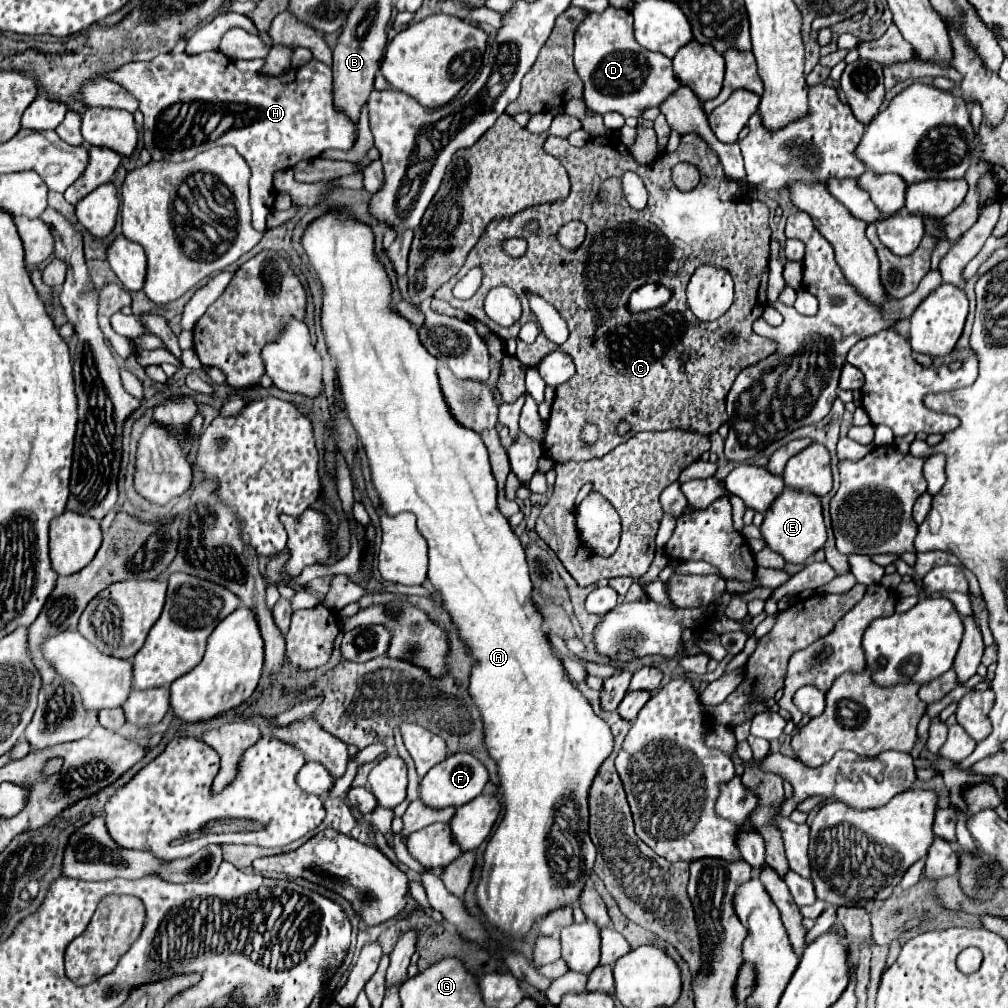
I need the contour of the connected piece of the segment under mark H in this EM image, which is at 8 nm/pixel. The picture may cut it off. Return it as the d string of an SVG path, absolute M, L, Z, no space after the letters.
M220 51L206 53L164 53L152 61L126 63L114 71L104 71L100 77L120 83L130 95L140 101L140 111L144 113L144 127L152 133L146 135L146 149L152 159L184 161L192 159L196 153L206 151L214 145L234 145L238 153L250 165L250 207L252 207L252 227L256 231L266 229L266 217L272 211L276 197L272 175L278 169L294 167L302 159L314 159L326 149L350 151L356 145L358 125L344 115L344 111L334 105L334 83L332 69L316 59L300 69L290 69L278 77L264 77L256 73L242 73L228 61Z

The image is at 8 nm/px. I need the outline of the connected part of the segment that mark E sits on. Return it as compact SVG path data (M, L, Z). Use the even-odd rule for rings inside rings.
M786 487L782 495L770 505L770 509L764 515L760 531L766 541L766 547L780 553L786 559L786 563L794 565L806 565L808 557L812 557L818 549L822 549L828 537L820 499L810 491L796 491L790 487Z

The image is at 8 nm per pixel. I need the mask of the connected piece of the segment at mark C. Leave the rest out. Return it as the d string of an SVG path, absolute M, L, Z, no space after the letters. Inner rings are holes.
M696 133L682 135L680 147L674 153L656 157L654 165L636 163L628 147L616 137L596 137L578 149L572 147L568 139L548 135L544 151L558 157L566 167L572 179L570 197L562 203L528 207L510 219L494 219L470 251L460 273L444 283L434 297L486 323L498 337L516 339L516 357L526 367L538 367L540 361L556 349L572 355L576 375L568 381L568 387L556 389L548 435L542 445L556 463L604 457L640 431L680 429L700 435L716 433L728 419L724 399L736 375L776 351L774 341L752 331L752 323L760 317L760 313L754 311L766 303L758 301L758 293L762 283L766 287L768 281L772 237L768 207L758 199L746 197L730 177L724 175L722 179L720 159ZM682 161L694 163L702 173L700 185L688 193L678 191L670 181L672 167ZM624 171L638 173L648 189L648 205L642 211L632 209L624 199L620 183ZM530 219L540 223L540 233L528 235L526 255L514 259L500 253L500 239L524 237L524 225ZM570 219L580 219L588 227L588 235L576 251L568 251L556 243L556 231ZM710 263L730 271L736 293L732 309L728 309L722 319L702 323L686 303L686 283L696 267ZM474 267L480 267L484 273L478 293L468 301L454 299L452 287ZM644 283L662 283L672 291L672 297L658 309L630 313L626 307L628 295ZM496 285L508 285L522 301L522 317L512 327L500 327L484 313L484 297ZM524 289L538 293L564 317L570 329L566 343L556 345L548 341L544 333L540 333L532 345L518 339L520 327L536 321L530 307L524 307ZM684 353L688 355L686 361L682 361ZM682 365L686 369L684 375L680 373ZM622 421L630 425L630 431L620 437L618 425ZM586 425L598 427L598 441L594 445L582 441Z

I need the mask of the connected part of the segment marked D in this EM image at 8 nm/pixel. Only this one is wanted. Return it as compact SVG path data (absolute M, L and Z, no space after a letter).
M608 7L604 13L590 13L578 25L574 65L584 81L584 103L600 115L618 111L624 117L640 119L648 107L660 107L660 103L680 87L672 71L672 61L636 43L632 13L626 9Z

